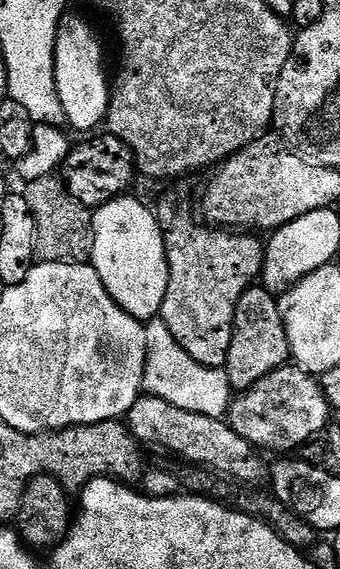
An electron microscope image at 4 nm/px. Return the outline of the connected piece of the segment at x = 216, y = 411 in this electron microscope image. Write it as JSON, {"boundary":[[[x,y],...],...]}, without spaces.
{"boundary":[[[162,319],[146,322],[147,366],[143,376],[143,388],[150,396],[173,403],[197,415],[222,418],[231,408],[233,390],[223,369],[210,369],[183,350],[181,343],[173,339],[169,327]]]}

